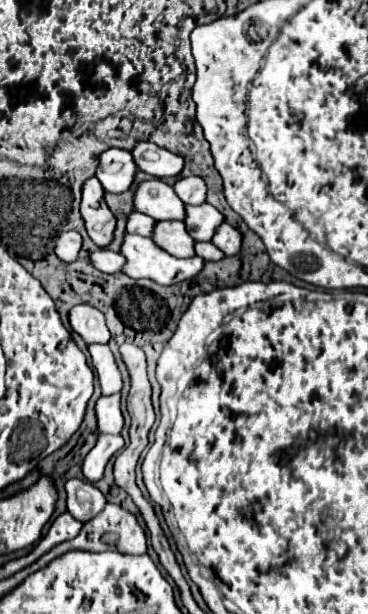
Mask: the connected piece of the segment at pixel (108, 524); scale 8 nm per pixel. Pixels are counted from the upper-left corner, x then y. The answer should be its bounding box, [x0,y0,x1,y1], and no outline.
[33,503,147,571]

